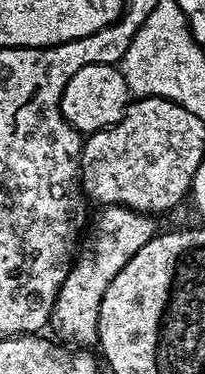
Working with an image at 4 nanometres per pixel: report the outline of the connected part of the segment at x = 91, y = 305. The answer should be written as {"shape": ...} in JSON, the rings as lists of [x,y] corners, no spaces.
{"shape":[[[104,206],[98,212],[100,214],[96,216],[95,223],[91,226],[91,235],[88,238],[86,235],[82,239],[81,249],[72,261],[65,276],[65,284],[61,284],[50,320],[50,325],[55,326],[56,332],[64,338],[64,340],[62,339],[64,343],[76,342],[79,345],[76,347],[79,348],[91,348],[91,346],[94,347],[98,343],[99,309],[101,308],[101,300],[105,296],[105,288],[109,288],[113,276],[117,276],[117,272],[121,272],[121,268],[125,268],[125,264],[129,264],[131,257],[157,234],[157,229],[155,230],[156,219],[154,217],[138,210],[131,210],[128,206]]]}

